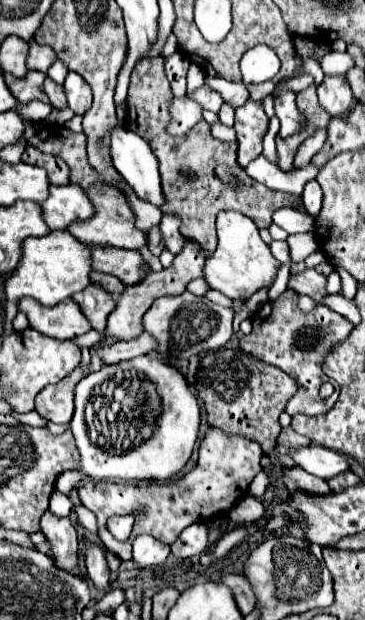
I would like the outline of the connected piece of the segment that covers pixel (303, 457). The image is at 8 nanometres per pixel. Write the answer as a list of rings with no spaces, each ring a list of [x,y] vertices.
[[[305,446],[297,448],[293,452],[293,460],[297,466],[307,470],[313,476],[319,476],[323,480],[329,480],[337,474],[343,474],[349,470],[349,462],[343,454],[323,448],[323,446]]]

